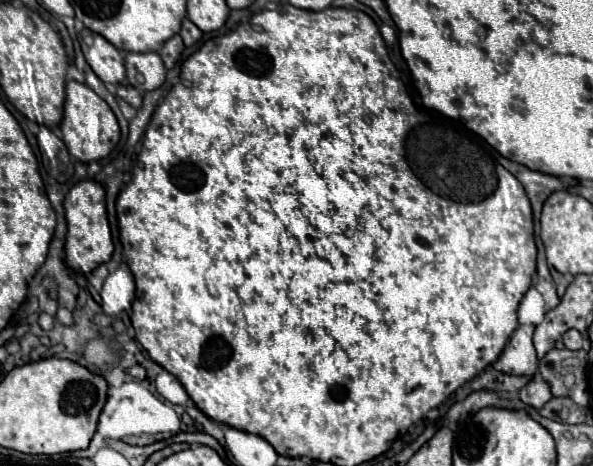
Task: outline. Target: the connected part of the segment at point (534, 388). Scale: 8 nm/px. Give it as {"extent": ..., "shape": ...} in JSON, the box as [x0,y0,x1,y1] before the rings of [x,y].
{"extent":[519,380,551,408],"shape":[[[531,380],[525,388],[521,388],[519,398],[523,404],[533,406],[533,408],[541,408],[545,402],[551,400],[551,390],[543,380]]]}

